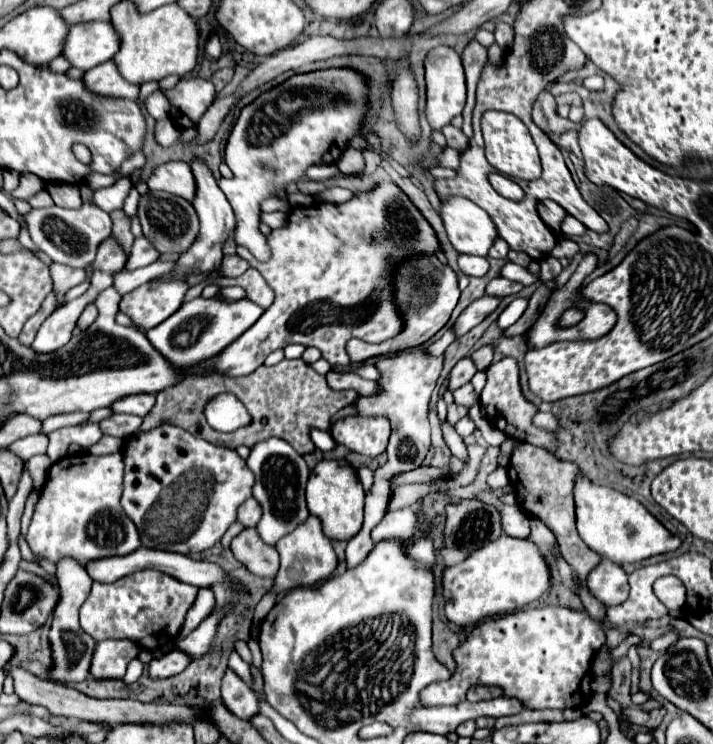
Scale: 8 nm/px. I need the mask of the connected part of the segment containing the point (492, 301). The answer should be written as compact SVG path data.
M482 296L480 300L474 300L454 322L456 328L456 336L462 336L466 332L470 332L476 324L480 324L490 312L494 312L500 304L500 298L494 296Z

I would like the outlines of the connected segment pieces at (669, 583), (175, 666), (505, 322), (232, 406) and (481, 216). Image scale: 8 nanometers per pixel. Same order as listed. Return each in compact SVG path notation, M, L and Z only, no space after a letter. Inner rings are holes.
M676 577L658 579L653 585L653 591L659 600L668 608L672 618L684 616L684 602L686 602L686 588L682 581Z
M170 650L166 654L162 654L160 658L154 658L148 664L148 676L152 680L162 680L162 678L170 678L180 674L186 666L188 666L188 658L184 658L184 654L180 654L178 650Z
M516 298L514 302L510 302L508 308L500 314L500 324L498 324L498 328L500 328L500 330L510 328L510 326L524 314L526 306L528 306L528 300L524 300L524 298Z
M234 394L216 396L205 406L204 415L208 424L220 432L234 432L250 422L246 408L238 402Z
M448 196L446 200L440 200L440 216L452 246L460 254L486 256L498 238L492 218L468 198Z

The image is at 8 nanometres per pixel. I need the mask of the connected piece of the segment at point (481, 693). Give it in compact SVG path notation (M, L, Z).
M478 686L478 688L472 688L468 692L468 700L470 702L480 702L480 700L492 700L496 696L500 696L500 688L494 688L494 686Z

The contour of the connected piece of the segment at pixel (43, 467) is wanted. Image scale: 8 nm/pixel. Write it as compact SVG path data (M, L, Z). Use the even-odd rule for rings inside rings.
M47 454L35 455L28 460L28 470L32 470L32 479L34 482L31 492L36 490L38 486L41 486L42 483L46 481L48 476L47 472L49 472L51 465L52 462Z

